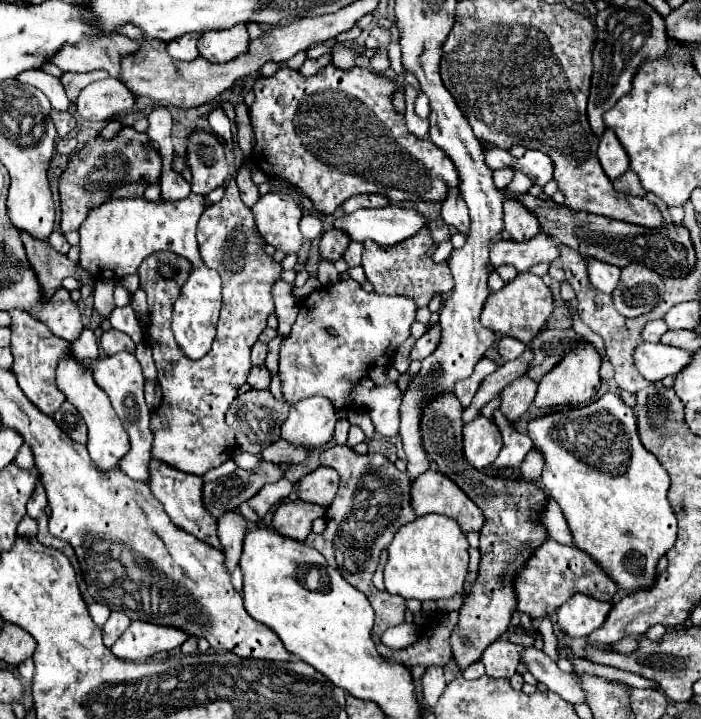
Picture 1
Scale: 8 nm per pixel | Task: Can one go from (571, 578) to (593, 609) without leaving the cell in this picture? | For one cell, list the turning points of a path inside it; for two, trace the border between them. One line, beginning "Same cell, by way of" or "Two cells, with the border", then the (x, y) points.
Two cells, with the border (553, 616), (576, 593), (583, 593), (600, 601), (610, 602)

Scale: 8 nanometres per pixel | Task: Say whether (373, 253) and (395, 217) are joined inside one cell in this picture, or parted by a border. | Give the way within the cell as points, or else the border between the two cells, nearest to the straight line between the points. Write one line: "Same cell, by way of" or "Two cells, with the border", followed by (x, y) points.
Two cells, with the border (363, 242), (372, 240), (378, 243), (378, 245), (394, 246), (428, 229)

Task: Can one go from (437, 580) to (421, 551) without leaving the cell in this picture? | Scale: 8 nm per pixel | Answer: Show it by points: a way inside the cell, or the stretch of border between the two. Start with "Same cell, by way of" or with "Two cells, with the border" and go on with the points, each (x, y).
Same cell, by way of (435, 579)

